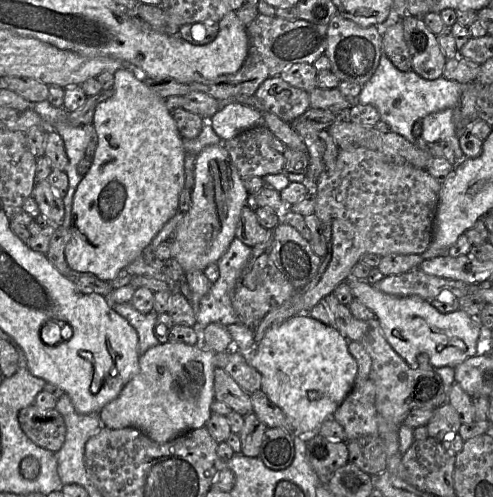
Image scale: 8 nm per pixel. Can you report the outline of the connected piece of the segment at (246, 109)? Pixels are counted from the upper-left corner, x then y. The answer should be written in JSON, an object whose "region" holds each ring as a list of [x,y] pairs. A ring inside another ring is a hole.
{"region":[[[233,102],[223,106],[209,122],[215,133],[225,141],[245,130],[263,126],[264,117],[256,108]]]}

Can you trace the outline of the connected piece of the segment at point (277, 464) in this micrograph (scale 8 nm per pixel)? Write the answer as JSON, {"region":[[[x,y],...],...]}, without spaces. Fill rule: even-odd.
{"region":[[[268,428],[258,458],[271,470],[289,467],[295,456],[294,438],[293,433],[282,428]]]}

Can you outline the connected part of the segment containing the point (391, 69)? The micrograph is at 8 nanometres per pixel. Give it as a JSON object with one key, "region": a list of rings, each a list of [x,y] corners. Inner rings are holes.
{"region":[[[382,52],[377,70],[364,85],[357,97],[357,103],[370,104],[377,108],[380,119],[395,132],[408,141],[416,143],[420,148],[426,149],[429,145],[422,137],[415,137],[412,127],[416,121],[421,121],[429,114],[439,112],[458,105],[464,84],[446,79],[441,76],[435,80],[428,80],[418,75],[412,69],[401,71],[394,66],[391,60]]]}

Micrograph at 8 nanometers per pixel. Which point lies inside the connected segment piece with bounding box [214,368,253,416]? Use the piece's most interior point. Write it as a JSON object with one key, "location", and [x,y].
{"location":[226,390]}

